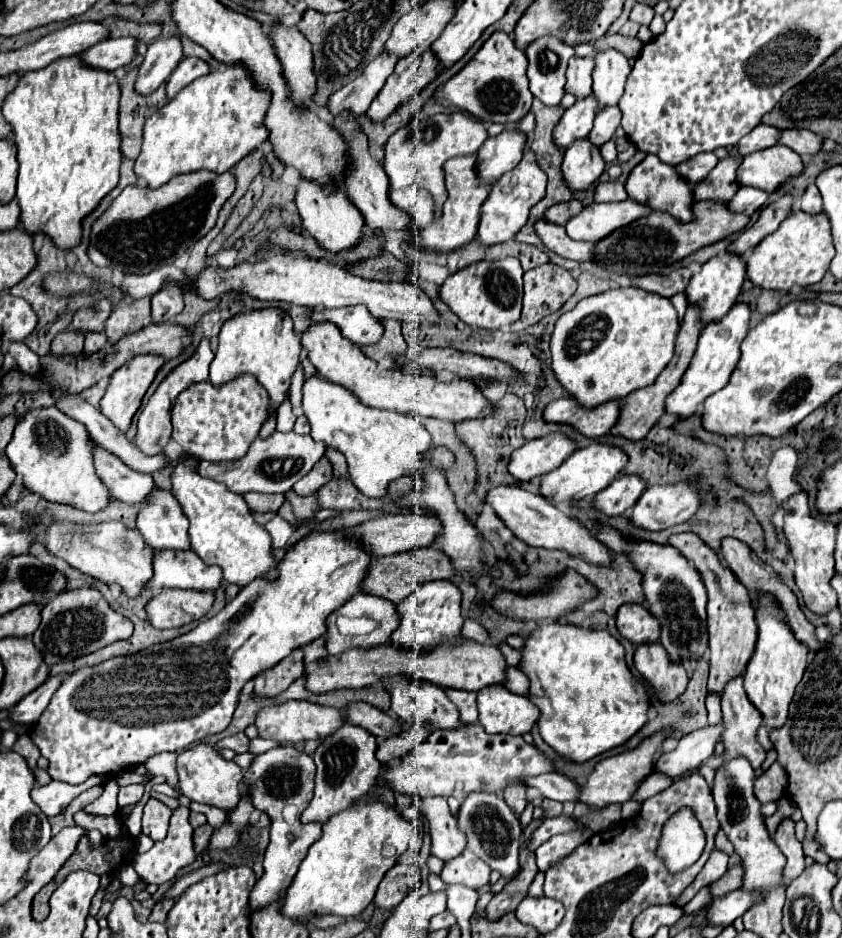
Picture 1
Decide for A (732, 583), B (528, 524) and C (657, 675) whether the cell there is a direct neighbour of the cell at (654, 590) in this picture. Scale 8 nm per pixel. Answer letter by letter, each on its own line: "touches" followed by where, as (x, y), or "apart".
A: touches (705, 590)
B: touches (603, 543)
C: touches (667, 652)

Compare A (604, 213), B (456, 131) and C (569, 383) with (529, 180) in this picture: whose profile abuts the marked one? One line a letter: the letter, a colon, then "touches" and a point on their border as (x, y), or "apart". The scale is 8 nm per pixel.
A: apart
B: apart
C: apart

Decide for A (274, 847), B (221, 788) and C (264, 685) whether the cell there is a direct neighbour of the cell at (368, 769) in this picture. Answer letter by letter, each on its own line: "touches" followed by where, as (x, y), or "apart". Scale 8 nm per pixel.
A: touches (311, 798)
B: apart
C: apart

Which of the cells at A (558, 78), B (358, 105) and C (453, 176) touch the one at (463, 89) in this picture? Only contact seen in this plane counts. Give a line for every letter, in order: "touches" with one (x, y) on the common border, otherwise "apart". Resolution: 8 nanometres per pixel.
A: touches (527, 75)
B: apart
C: apart

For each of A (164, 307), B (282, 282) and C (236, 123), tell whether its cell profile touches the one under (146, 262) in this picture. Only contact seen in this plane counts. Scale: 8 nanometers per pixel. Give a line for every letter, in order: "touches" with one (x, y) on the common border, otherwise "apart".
A: apart
B: touches (150, 271)
C: touches (186, 173)

